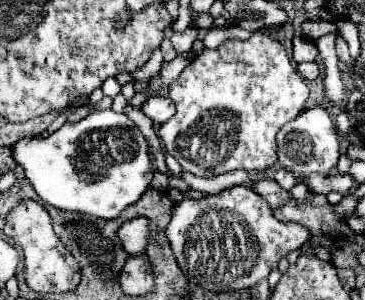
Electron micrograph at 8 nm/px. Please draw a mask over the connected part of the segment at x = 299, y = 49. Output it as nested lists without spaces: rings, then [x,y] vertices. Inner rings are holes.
[[[301,34],[293,36],[293,58],[295,62],[313,62],[317,60],[317,46],[313,40],[303,38]]]

